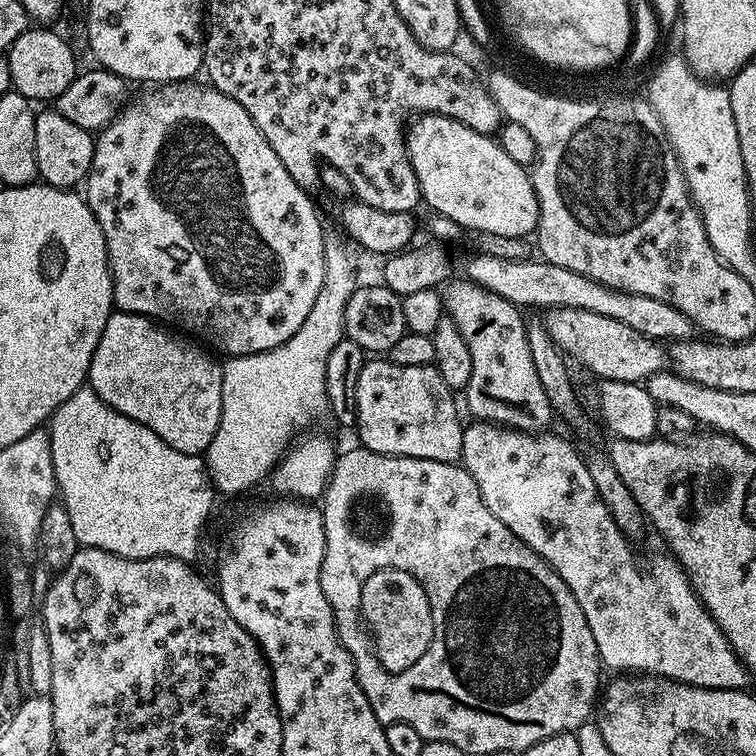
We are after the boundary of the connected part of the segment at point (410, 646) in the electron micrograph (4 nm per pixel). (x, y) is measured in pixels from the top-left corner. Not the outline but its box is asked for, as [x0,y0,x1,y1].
[360,571,433,673]

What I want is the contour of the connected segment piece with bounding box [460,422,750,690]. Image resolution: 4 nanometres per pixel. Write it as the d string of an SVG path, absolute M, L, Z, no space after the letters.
M472 422L472 424L469 423L465 427L462 434L460 460L462 461L462 467L472 475L474 482L478 484L478 494L482 494L482 502L486 502L486 510L490 510L490 514L494 514L494 518L498 518L498 522L510 526L510 530L514 535L522 538L522 542L526 542L526 546L530 546L530 550L534 550L534 554L541 556L560 575L562 582L566 582L566 586L570 586L570 594L574 594L574 598L578 598L578 606L582 606L582 614L586 614L586 622L590 622L590 634L594 634L594 642L598 646L601 665L607 671L609 668L612 674L662 676L666 680L677 680L680 684L689 684L695 688L713 688L714 690L747 689L749 687L748 683L750 683L747 668L736 657L736 651L728 644L728 639L724 637L724 631L718 627L712 615L706 610L706 606L696 597L696 591L692 589L692 584L686 573L684 573L684 568L676 561L676 557L671 554L656 556L649 568L643 568L640 565L639 558L636 557L635 550L632 549L631 542L628 541L631 539L616 525L606 502L602 502L598 490L594 490L594 481L590 479L590 470L586 470L584 456L581 453L576 453L576 448L570 441L563 440L560 436L548 435L518 432L514 428L502 428L498 424Z

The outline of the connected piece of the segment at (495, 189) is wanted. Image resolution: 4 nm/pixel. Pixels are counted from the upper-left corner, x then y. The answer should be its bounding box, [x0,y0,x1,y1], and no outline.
[406,112,538,238]

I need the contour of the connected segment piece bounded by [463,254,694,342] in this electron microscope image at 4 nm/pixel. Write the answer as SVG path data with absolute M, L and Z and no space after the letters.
M472 254L464 264L464 272L463 275L478 287L490 290L517 306L529 304L532 308L544 308L543 310L573 308L590 310L594 314L606 314L606 318L626 322L626 326L638 330L638 334L657 342L690 340L694 336L694 326L690 318L686 318L682 310L670 306L670 302L658 302L658 298L646 298L646 294L619 292L582 274L574 274L574 270L566 270L566 266L554 266L543 258L503 260L483 254Z

